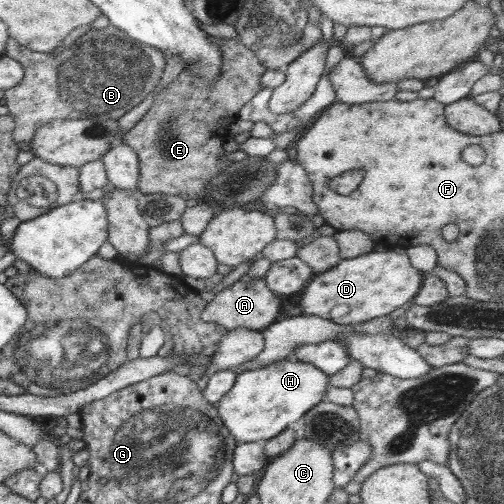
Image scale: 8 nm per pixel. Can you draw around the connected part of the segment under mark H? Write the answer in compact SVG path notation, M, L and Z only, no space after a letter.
M286 357L268 366L237 374L232 388L216 404L216 410L236 441L264 442L286 430L289 424L301 422L311 408L323 401L328 392L328 382L329 375L317 366Z

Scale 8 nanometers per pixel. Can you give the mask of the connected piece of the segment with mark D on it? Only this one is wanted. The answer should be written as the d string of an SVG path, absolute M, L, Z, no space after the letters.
M379 248L357 258L342 259L331 270L316 275L306 286L298 306L302 314L318 315L338 325L356 325L389 315L406 302L411 302L425 276L414 269L404 250Z

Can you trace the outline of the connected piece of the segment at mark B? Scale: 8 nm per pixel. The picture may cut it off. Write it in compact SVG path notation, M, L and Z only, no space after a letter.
M111 24L101 29L90 29L81 38L78 38L78 40L76 40L76 42L70 47L66 49L60 49L60 52L58 52L58 54L54 54L54 52L46 53L30 50L28 47L22 46L19 42L16 42L14 38L9 37L4 54L20 62L25 72L24 78L16 86L14 86L14 88L5 90L5 98L9 113L12 115L12 117L14 117L15 122L15 127L12 131L12 138L17 143L20 142L20 144L22 144L22 142L24 142L24 144L29 145L32 144L32 140L34 140L34 134L36 134L36 130L38 130L40 125L46 124L46 122L66 119L80 120L92 116L108 116L112 119L119 119L120 117L125 115L128 110L133 109L134 106L142 102L142 99L146 99L146 96L148 96L148 94L152 93L154 87L156 87L156 85L160 83L159 80L162 78L166 66L165 56L160 52L160 50L156 50L156 48L152 46L142 44L142 42L135 41L133 38L130 38L125 32L122 32L122 30L116 28L116 26L112 26Z

